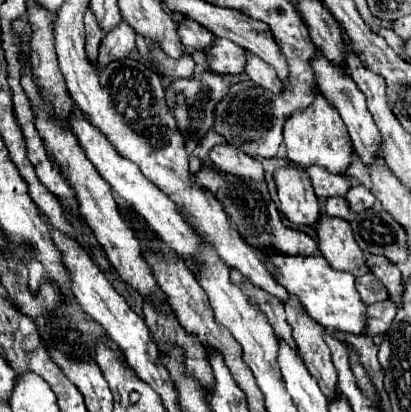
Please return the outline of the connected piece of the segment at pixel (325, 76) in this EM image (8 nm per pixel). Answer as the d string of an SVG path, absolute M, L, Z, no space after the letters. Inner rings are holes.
M321 54L315 56L313 60L313 70L315 70L315 80L319 86L319 92L329 100L329 104L333 104L333 108L337 108L341 120L347 126L347 132L353 140L353 148L357 152L357 156L361 156L361 160L365 164L371 164L373 158L381 158L381 134L373 122L373 116L369 116L369 110L365 106L365 96L363 92L357 88L357 84L351 80L349 74L341 72L339 66L333 66L329 60L325 60Z

